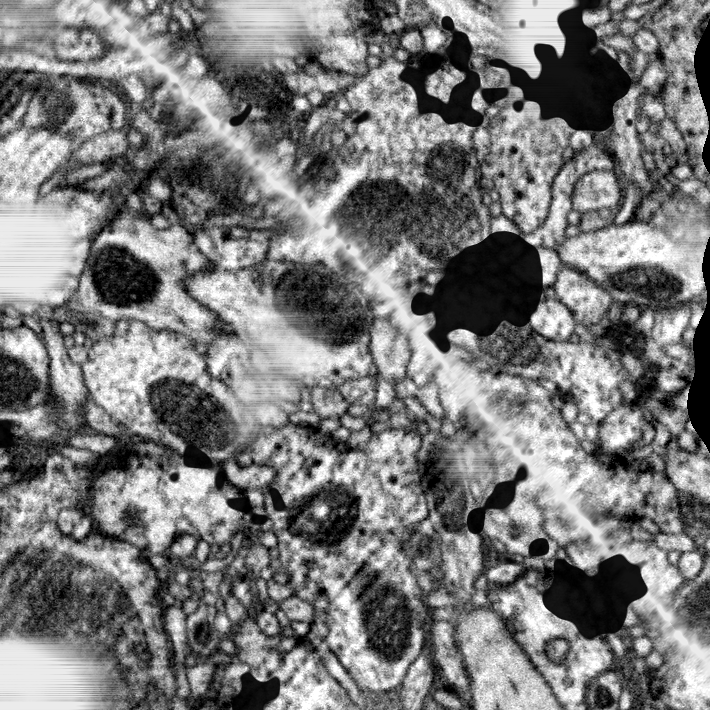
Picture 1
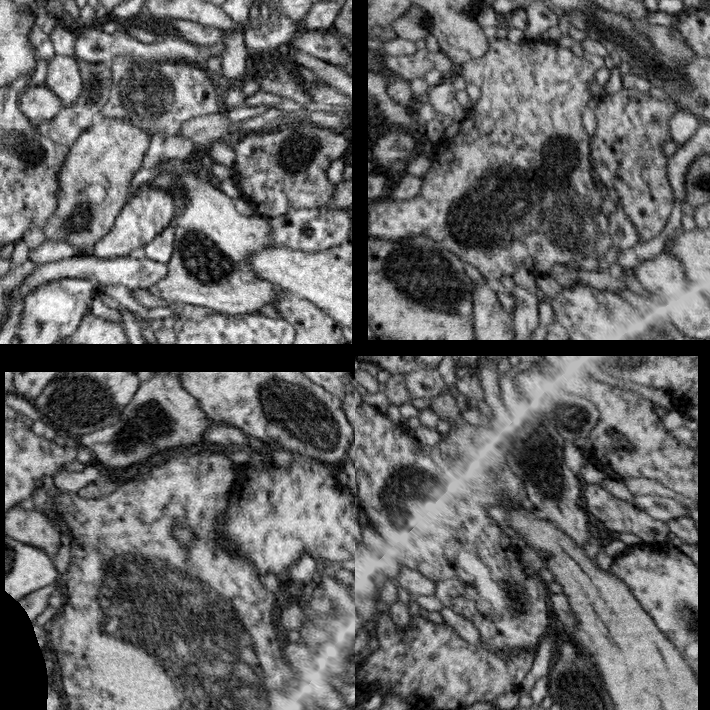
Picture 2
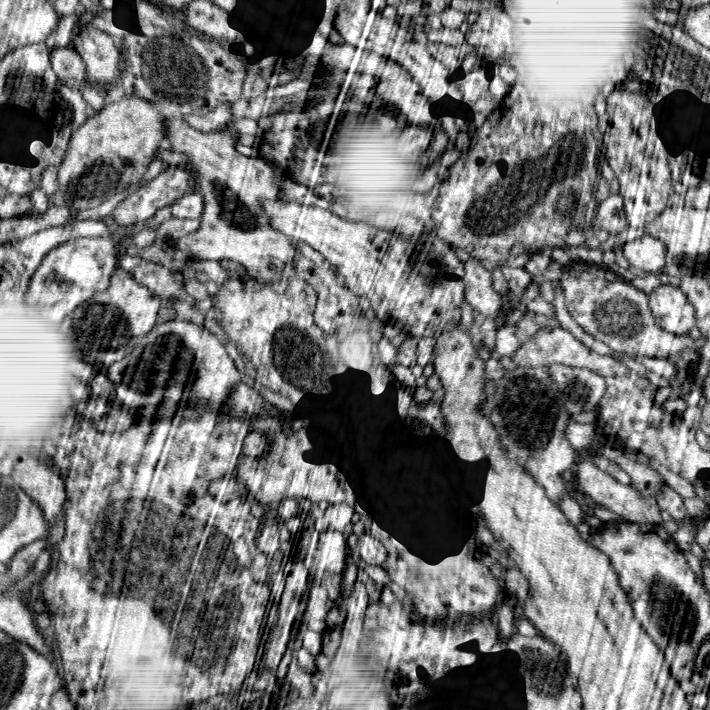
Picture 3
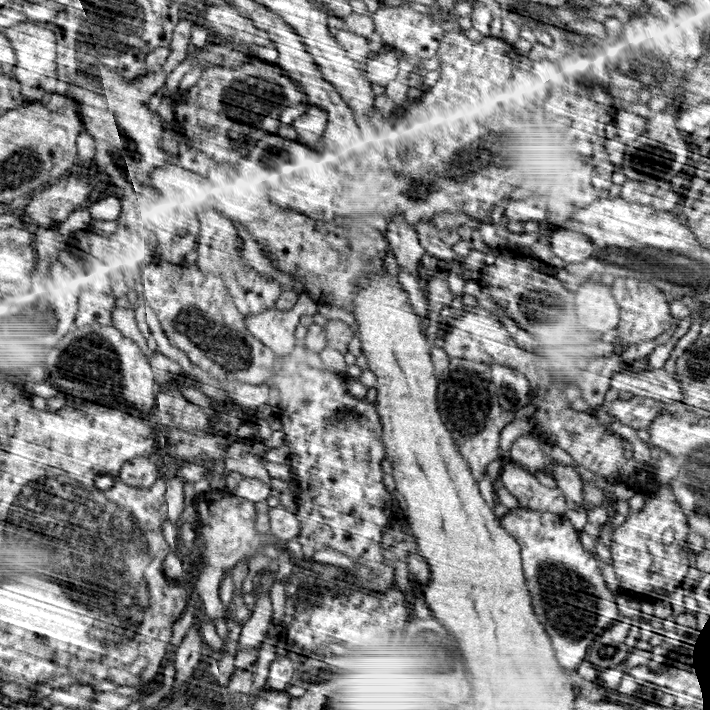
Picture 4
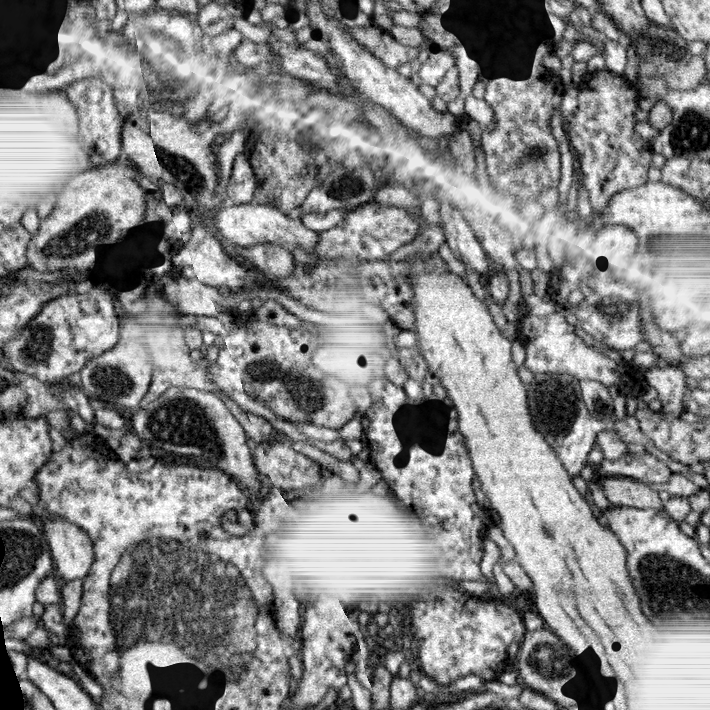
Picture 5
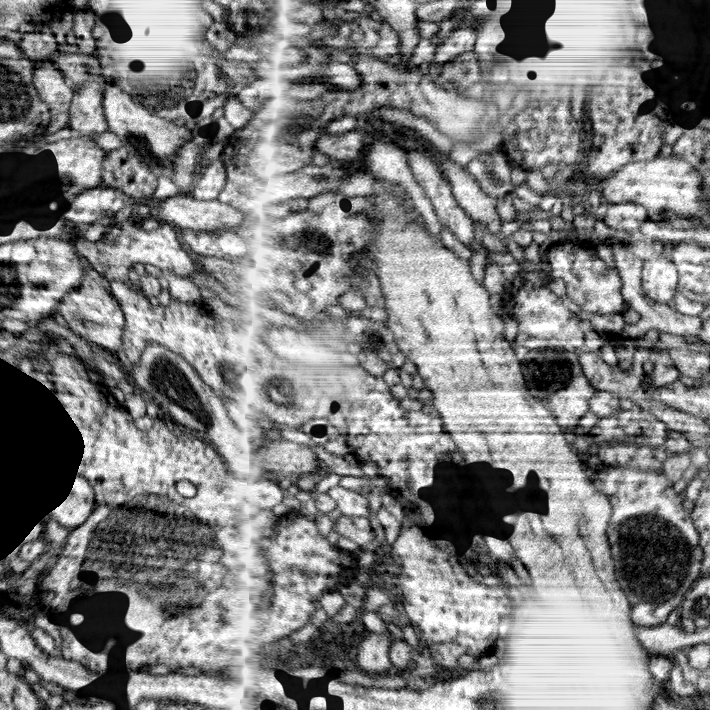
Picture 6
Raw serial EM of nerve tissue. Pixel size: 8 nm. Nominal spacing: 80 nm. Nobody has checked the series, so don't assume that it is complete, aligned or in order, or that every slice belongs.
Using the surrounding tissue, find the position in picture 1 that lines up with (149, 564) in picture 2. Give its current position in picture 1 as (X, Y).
(46, 555)

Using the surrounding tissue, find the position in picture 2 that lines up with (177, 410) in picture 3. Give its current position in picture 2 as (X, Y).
(166, 467)

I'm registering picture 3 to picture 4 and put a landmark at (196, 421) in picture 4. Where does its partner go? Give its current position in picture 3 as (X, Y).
(288, 463)

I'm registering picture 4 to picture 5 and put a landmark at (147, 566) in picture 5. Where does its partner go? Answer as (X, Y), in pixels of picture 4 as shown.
(45, 505)

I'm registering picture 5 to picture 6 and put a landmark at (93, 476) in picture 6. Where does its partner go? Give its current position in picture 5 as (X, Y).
(87, 527)

